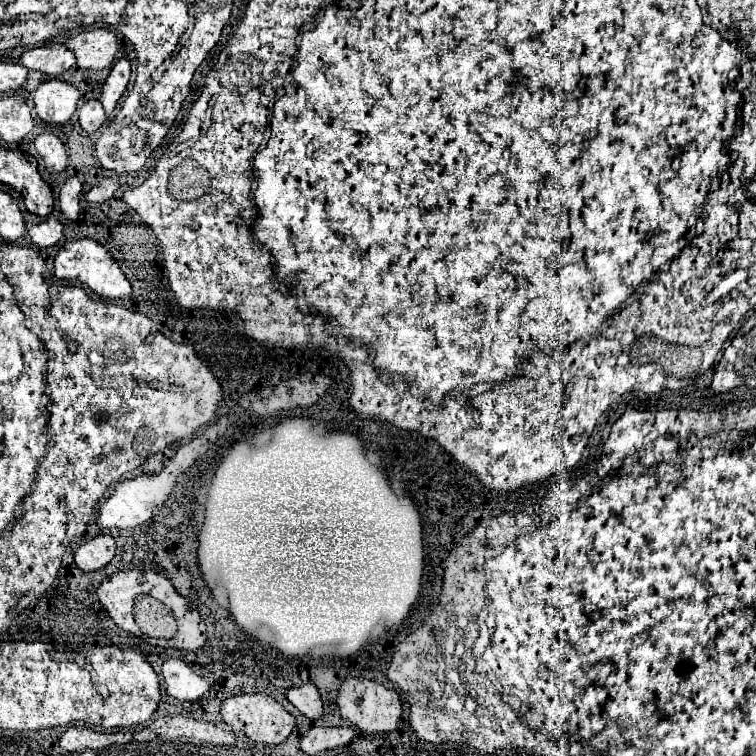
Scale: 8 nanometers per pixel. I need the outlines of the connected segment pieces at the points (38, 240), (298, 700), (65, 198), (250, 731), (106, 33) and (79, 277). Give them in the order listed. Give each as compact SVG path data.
M47 216L39 224L29 228L29 236L31 236L33 244L47 248L47 246L53 246L59 240L63 240L63 230L65 230L65 226L61 224L61 220L57 216Z
M303 684L303 686L291 688L287 692L287 698L307 718L319 720L323 716L323 700L321 700L315 684Z
M67 178L59 192L59 208L69 220L77 220L79 216L79 198L81 198L81 182L77 178Z
M239 694L239 696L231 696L223 700L221 716L227 724L231 724L231 728L245 732L251 740L261 744L283 744L295 728L295 718L277 700L275 702L273 698L265 700L265 696L261 700L259 696L259 702L257 702L257 694Z
M91 28L69 38L65 44L77 58L79 68L103 70L109 68L117 54L117 38L111 30Z
M81 238L67 242L59 254L55 256L55 278L57 280L67 280L67 282L81 282L89 286L97 296L113 300L115 298L129 298L132 287L125 274L121 272L119 264L111 258L111 254L95 240L91 238Z

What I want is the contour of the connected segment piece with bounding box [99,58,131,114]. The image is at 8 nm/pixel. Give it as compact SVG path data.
M123 58L123 60L119 60L113 66L111 74L107 76L107 80L105 80L103 88L101 88L101 98L99 100L101 100L103 108L105 108L105 114L111 114L113 112L117 100L123 96L127 84L129 84L130 77L131 63L127 58Z

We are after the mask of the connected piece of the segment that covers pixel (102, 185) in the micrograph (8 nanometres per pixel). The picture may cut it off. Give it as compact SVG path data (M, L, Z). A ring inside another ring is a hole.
M103 178L99 184L95 184L89 192L84 193L84 197L89 203L102 204L113 197L115 190L119 188L117 180L111 180L111 178Z

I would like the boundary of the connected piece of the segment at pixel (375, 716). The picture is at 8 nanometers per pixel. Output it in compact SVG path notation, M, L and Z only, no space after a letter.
M347 678L339 690L337 704L339 704L341 716L365 734L393 732L401 720L401 714L403 714L403 704L401 704L401 698L395 690L385 688L385 686L365 680L365 678Z

